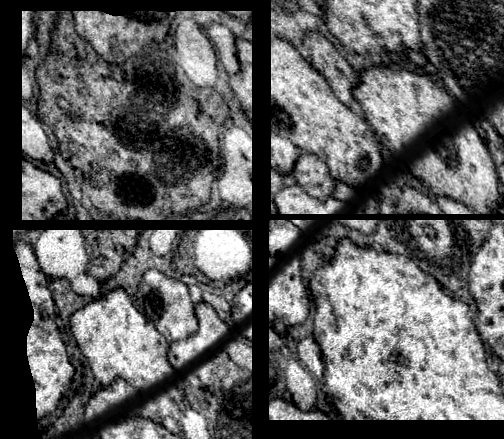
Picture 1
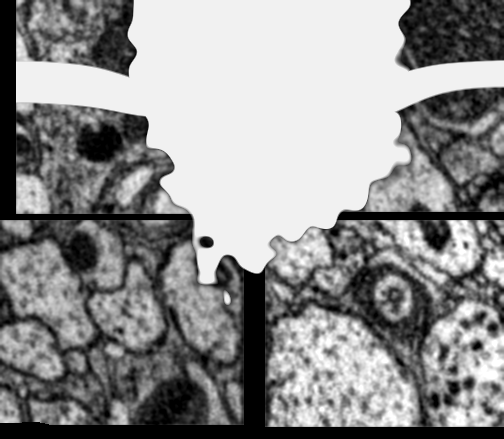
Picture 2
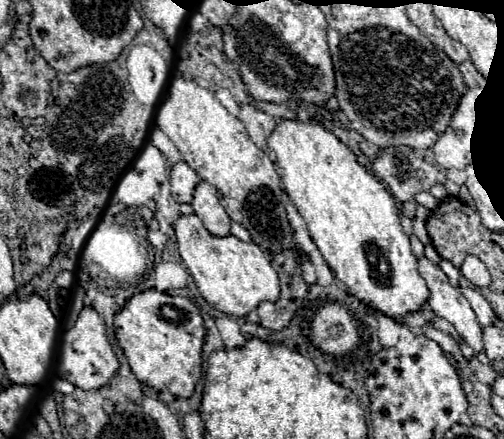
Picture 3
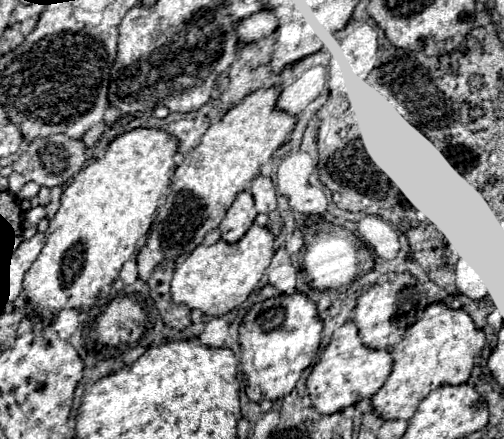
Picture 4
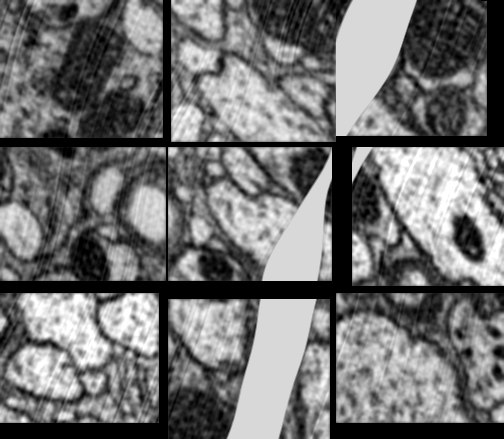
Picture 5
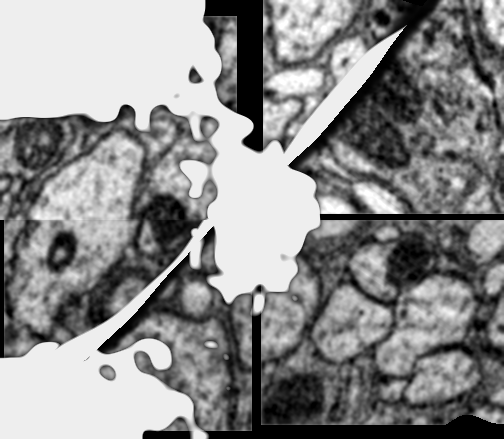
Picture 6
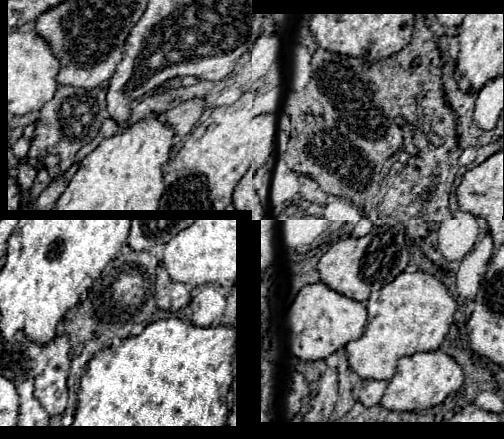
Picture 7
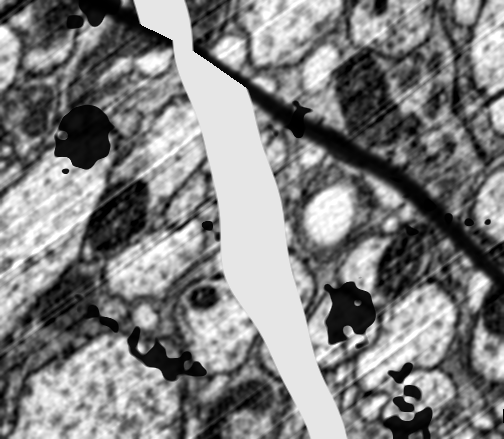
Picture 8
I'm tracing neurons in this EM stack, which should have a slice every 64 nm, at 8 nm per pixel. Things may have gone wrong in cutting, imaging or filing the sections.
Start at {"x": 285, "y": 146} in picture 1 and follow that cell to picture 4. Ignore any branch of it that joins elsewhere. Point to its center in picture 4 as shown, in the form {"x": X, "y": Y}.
{"x": 261, "y": 189}

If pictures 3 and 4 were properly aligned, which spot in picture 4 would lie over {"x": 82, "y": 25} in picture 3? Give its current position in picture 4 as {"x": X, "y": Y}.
{"x": 424, "y": 7}

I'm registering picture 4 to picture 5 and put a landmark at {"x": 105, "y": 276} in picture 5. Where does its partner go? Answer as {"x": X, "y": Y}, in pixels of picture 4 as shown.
{"x": 391, "y": 320}

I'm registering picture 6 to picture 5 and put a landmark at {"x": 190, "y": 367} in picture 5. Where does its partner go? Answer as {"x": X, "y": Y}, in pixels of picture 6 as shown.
{"x": 300, "y": 353}

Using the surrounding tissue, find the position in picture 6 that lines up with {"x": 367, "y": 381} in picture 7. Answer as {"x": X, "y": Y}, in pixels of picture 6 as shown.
{"x": 388, "y": 383}

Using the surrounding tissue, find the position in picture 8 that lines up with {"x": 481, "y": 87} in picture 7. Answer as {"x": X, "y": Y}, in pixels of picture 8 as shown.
{"x": 497, "y": 84}

